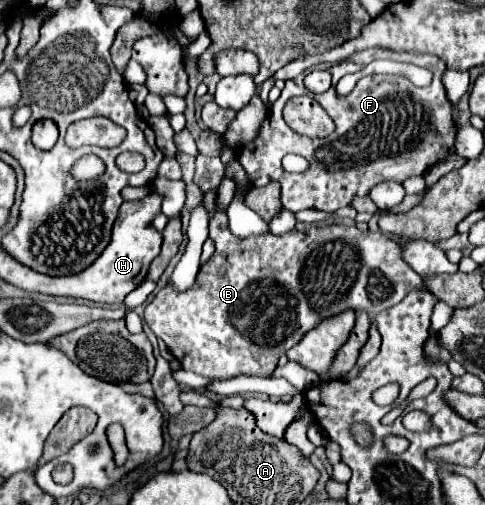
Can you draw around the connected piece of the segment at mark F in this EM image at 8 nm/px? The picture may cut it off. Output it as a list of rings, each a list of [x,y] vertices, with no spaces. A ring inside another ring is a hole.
[[[365,49],[357,51],[351,57],[335,63],[335,65],[313,65],[303,75],[289,79],[287,87],[281,91],[281,97],[271,105],[271,113],[267,111],[259,135],[255,141],[247,143],[243,149],[247,153],[237,153],[237,161],[247,173],[251,185],[263,187],[269,181],[277,181],[281,185],[281,203],[283,209],[293,213],[303,209],[317,211],[337,211],[355,195],[367,195],[369,189],[381,181],[397,181],[403,183],[411,175],[421,175],[431,165],[443,161],[447,155],[455,151],[455,123],[453,123],[453,107],[445,95],[445,87],[441,83],[441,75],[445,73],[445,63],[437,55],[427,53],[407,53],[407,51],[387,51],[387,49]],[[375,59],[393,59],[401,63],[411,63],[417,67],[425,67],[433,73],[433,81],[427,87],[415,87],[403,75],[383,75],[383,77],[363,77],[357,81],[355,89],[349,93],[349,99],[337,97],[337,81],[347,73],[357,73],[365,65]],[[315,69],[327,69],[333,75],[333,85],[329,91],[311,95],[321,107],[333,117],[337,129],[333,135],[325,139],[311,139],[287,129],[283,121],[283,105],[295,97],[305,95],[303,79]],[[287,153],[301,155],[309,161],[309,169],[303,173],[287,173],[281,167],[281,159]]]

